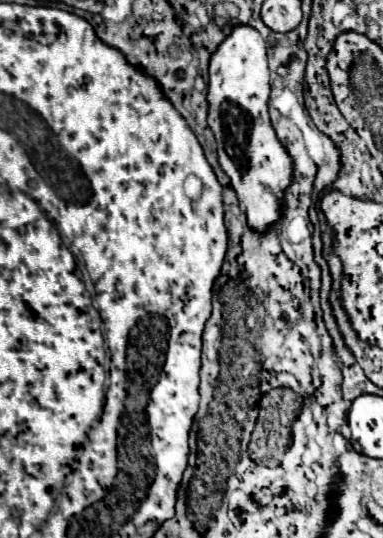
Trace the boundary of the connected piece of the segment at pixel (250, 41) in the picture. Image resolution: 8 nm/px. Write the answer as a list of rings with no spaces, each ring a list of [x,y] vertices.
[[[235,25],[225,37],[223,43],[211,53],[209,59],[209,87],[207,87],[207,123],[211,131],[215,133],[217,141],[217,155],[221,169],[231,177],[231,185],[237,191],[239,201],[245,205],[247,221],[257,231],[267,231],[277,219],[283,203],[283,191],[291,183],[291,157],[287,157],[287,151],[283,145],[279,145],[279,139],[275,137],[275,129],[269,121],[269,67],[267,67],[267,55],[265,55],[265,41],[259,35],[257,29],[249,25]]]

